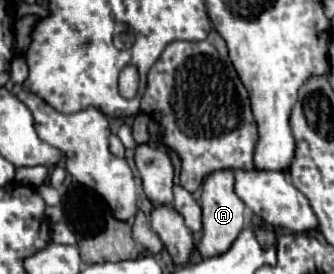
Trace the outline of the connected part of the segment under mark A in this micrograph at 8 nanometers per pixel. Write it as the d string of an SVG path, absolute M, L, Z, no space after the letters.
M215 170L211 172L203 182L203 194L201 194L201 210L203 210L203 238L197 248L197 252L203 258L211 258L217 254L223 254L239 236L239 232L245 226L245 204L235 194L235 170Z

